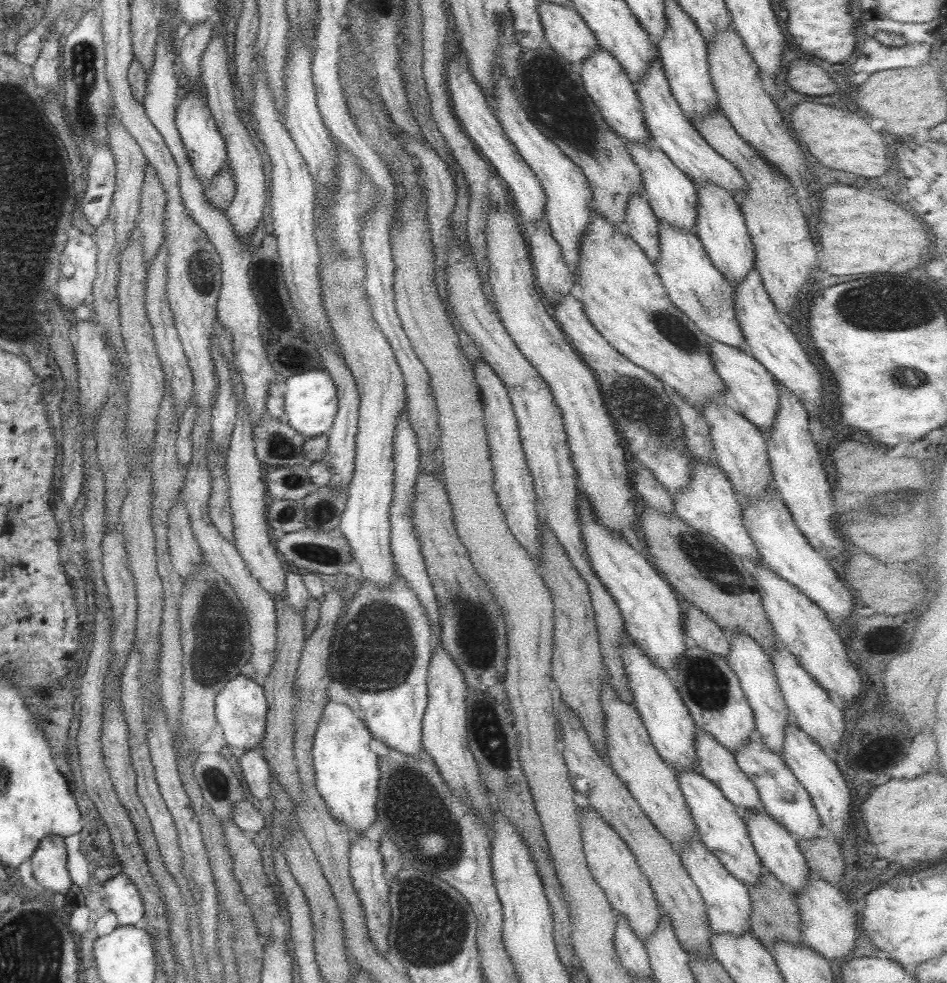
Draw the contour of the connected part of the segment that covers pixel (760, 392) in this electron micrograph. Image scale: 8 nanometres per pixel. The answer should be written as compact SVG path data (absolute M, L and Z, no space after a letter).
M713 340L709 341L708 347L714 371L724 384L725 402L766 437L769 430L773 428L771 424L777 414L778 394L772 375L752 356L739 351L738 348Z

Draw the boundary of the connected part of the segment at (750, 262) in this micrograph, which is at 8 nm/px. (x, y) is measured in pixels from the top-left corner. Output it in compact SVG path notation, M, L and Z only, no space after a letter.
M705 183L696 186L696 218L693 231L698 236L707 258L735 288L745 273L754 269L753 245L740 207L725 189L713 183Z

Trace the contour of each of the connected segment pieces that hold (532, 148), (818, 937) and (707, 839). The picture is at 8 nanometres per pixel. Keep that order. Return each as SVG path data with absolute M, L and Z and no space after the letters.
M499 68L493 70L491 107L505 136L540 182L544 194L544 220L547 222L553 240L560 246L562 259L574 274L575 280L578 277L575 272L580 238L589 224L589 215L592 211L590 207L592 194L579 167L573 164L573 161L569 160L569 157L566 157L556 144L543 136L538 125L525 114L511 85L512 80L505 76Z
M811 872L806 878L805 888L794 894L797 909L799 909L799 923L801 923L801 940L799 943L807 948L813 949L825 960L831 961L839 958L844 960L854 943L859 942L859 921L854 909L843 898L841 890L835 888L834 884L823 880L821 877L815 877Z
M693 771L675 773L685 806L695 825L697 838L717 860L721 861L722 867L731 876L737 877L745 886L756 885L763 866L747 836L742 814L722 795L720 788L704 776Z

